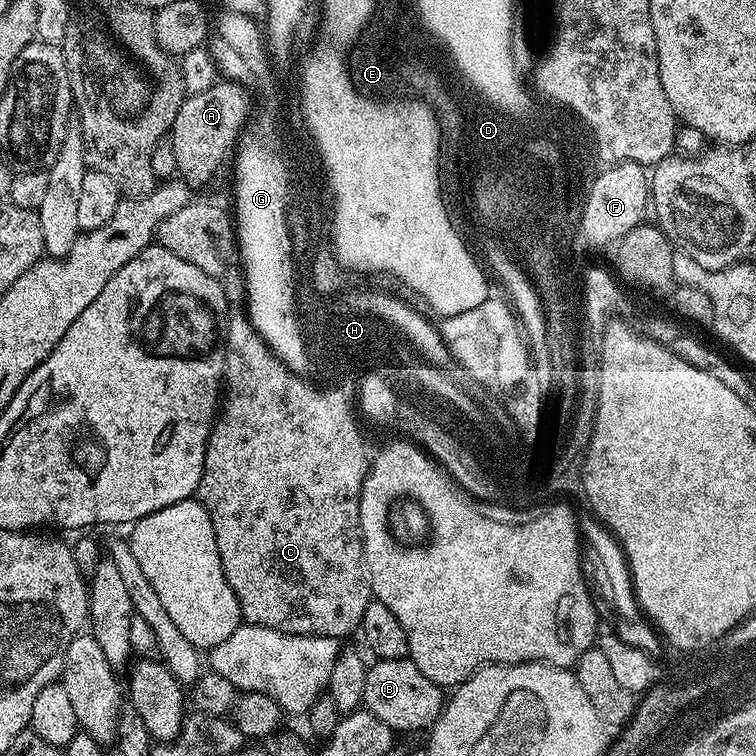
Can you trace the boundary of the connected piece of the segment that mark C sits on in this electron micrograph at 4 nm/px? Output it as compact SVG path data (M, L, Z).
M243 311L232 312L226 316L226 344L228 340L228 352L223 353L222 356L222 380L226 385L226 395L222 400L222 411L219 413L218 419L215 421L212 435L208 437L208 449L204 455L204 473L200 479L200 486L198 489L198 499L204 505L205 510L208 511L212 518L212 525L216 534L216 541L218 542L218 552L222 558L222 566L226 578L230 582L230 586L234 590L234 594L240 602L240 615L249 624L261 624L267 628L277 627L282 632L292 632L296 636L335 636L343 638L347 632L355 633L360 626L360 619L362 614L366 614L366 606L370 599L370 585L368 577L364 571L364 540L360 537L360 491L364 485L364 480L368 476L368 469L370 467L370 452L364 449L364 440L360 437L360 428L356 425L356 420L352 417L354 414L353 405L345 406L343 402L331 402L325 398L320 397L319 393L312 392L311 389L303 386L302 378L286 365L281 362L277 356L268 348L267 342L260 337L258 330L254 330L254 326L250 323L247 315Z

